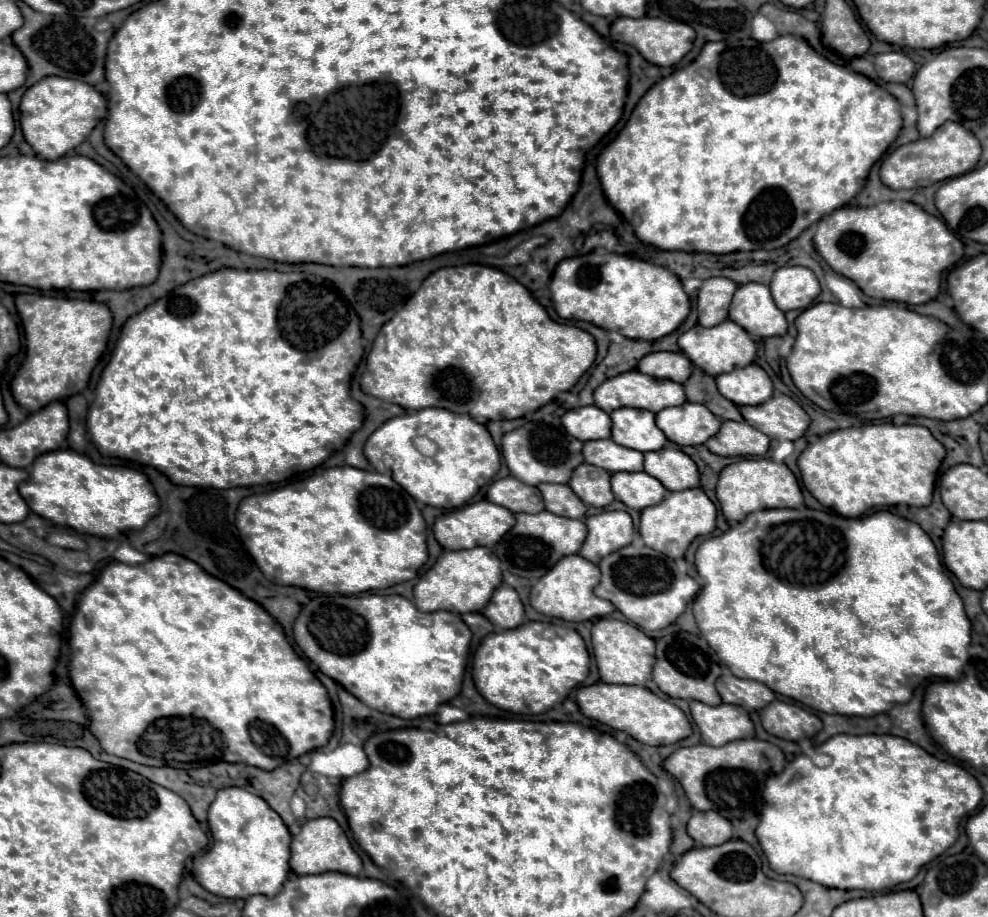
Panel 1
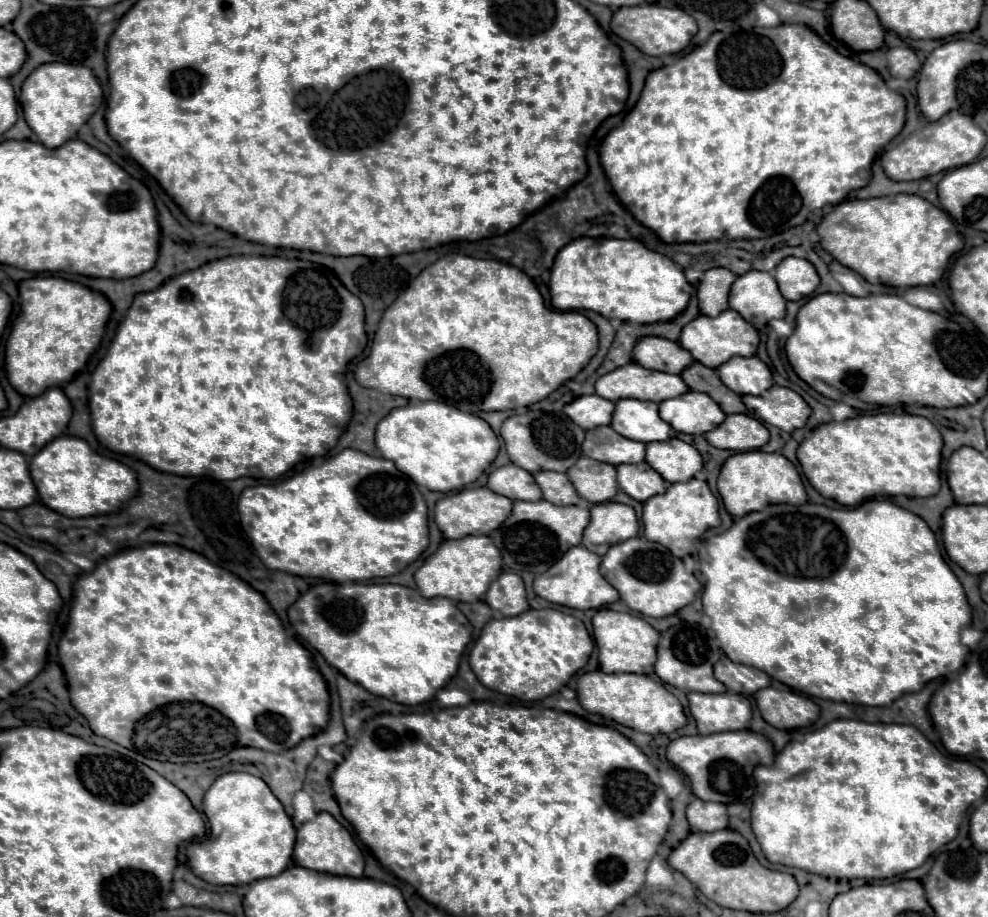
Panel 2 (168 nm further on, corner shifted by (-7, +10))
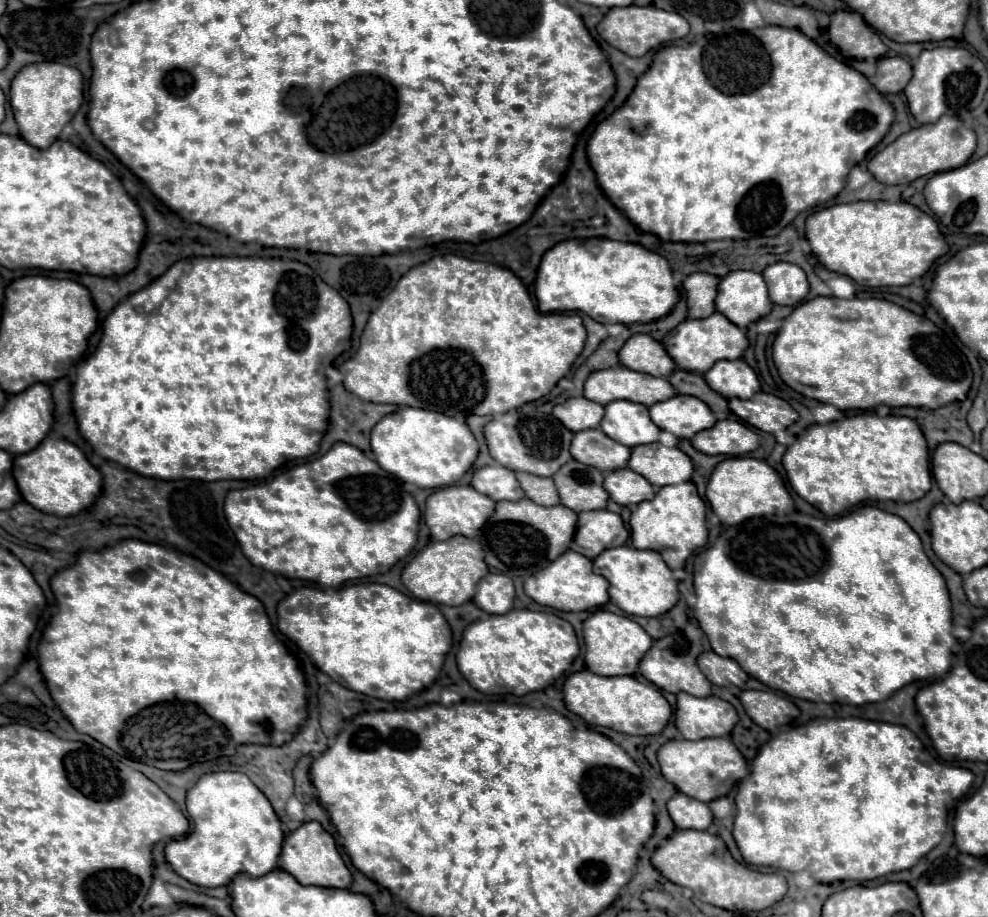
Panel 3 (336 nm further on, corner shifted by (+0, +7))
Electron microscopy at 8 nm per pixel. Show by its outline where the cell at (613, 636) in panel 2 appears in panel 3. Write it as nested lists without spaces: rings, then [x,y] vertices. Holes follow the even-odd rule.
[[[603,609],[591,613],[583,621],[583,641],[587,669],[595,675],[633,675],[653,643],[641,625],[623,615],[615,615]]]

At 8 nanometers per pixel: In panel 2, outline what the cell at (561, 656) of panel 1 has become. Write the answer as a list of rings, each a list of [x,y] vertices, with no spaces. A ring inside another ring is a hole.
[[[530,608],[512,618],[490,620],[472,646],[468,660],[472,672],[484,686],[532,702],[558,692],[586,666],[592,650],[592,638],[578,618],[554,608]]]

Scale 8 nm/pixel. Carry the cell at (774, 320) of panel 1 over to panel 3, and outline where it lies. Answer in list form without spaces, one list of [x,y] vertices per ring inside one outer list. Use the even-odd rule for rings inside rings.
[[[731,271],[725,275],[719,283],[715,305],[719,313],[741,329],[767,317],[773,309],[765,279],[755,271]]]

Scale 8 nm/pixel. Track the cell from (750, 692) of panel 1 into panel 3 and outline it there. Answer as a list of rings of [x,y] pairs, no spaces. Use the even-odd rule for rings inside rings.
[[[713,651],[699,655],[699,669],[713,685],[719,685],[719,687],[729,687],[729,685],[743,687],[749,679],[747,673],[733,659],[719,657]]]

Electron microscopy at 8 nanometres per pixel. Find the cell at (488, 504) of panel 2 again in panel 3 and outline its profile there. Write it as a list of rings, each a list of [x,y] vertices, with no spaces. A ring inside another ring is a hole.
[[[451,485],[437,489],[427,497],[427,507],[425,507],[425,523],[431,531],[433,541],[447,541],[455,535],[465,535],[465,537],[475,537],[475,533],[487,523],[487,519],[495,513],[495,501],[489,499],[487,495],[475,491],[471,485]]]

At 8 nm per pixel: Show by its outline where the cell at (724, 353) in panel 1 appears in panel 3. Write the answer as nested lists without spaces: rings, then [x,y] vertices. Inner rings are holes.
[[[715,311],[707,319],[685,319],[683,323],[679,323],[675,329],[667,333],[663,345],[671,355],[671,359],[681,369],[687,369],[693,373],[707,373],[707,369],[711,369],[715,361],[741,359],[743,351],[749,347],[749,341],[743,329],[739,329],[737,325],[727,321],[727,317],[723,317],[719,311]]]

